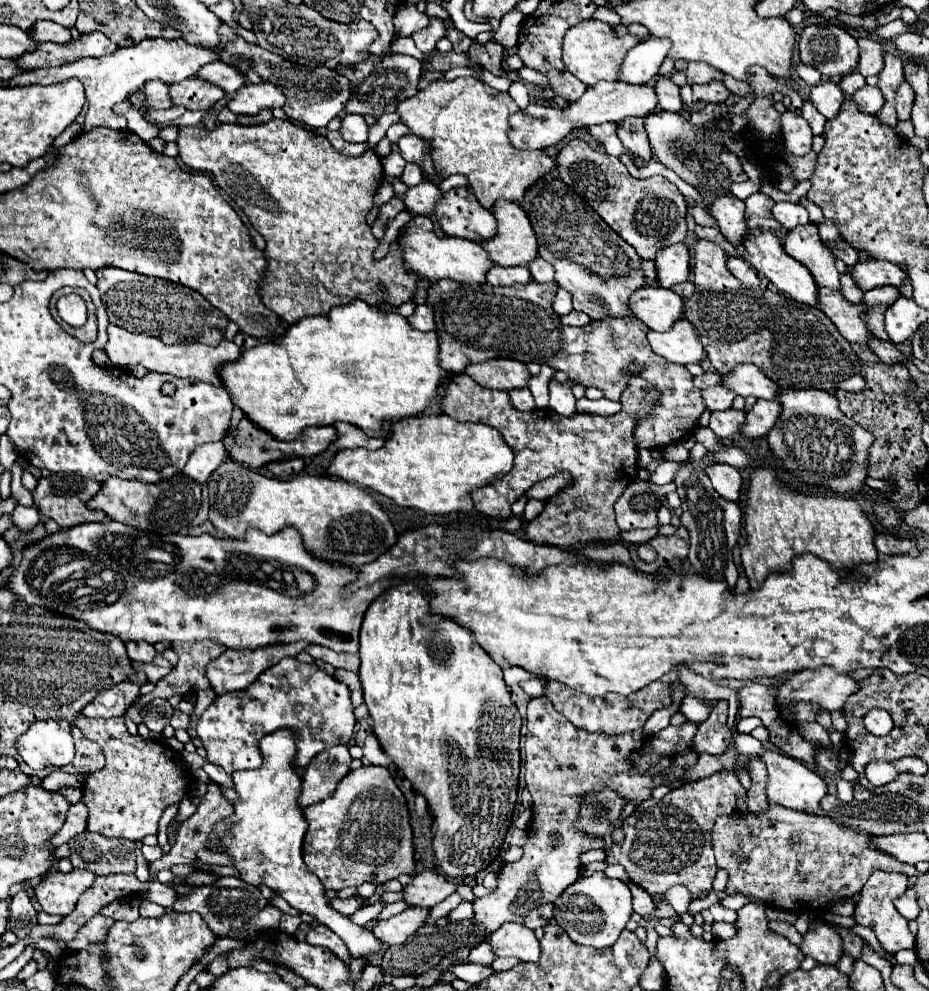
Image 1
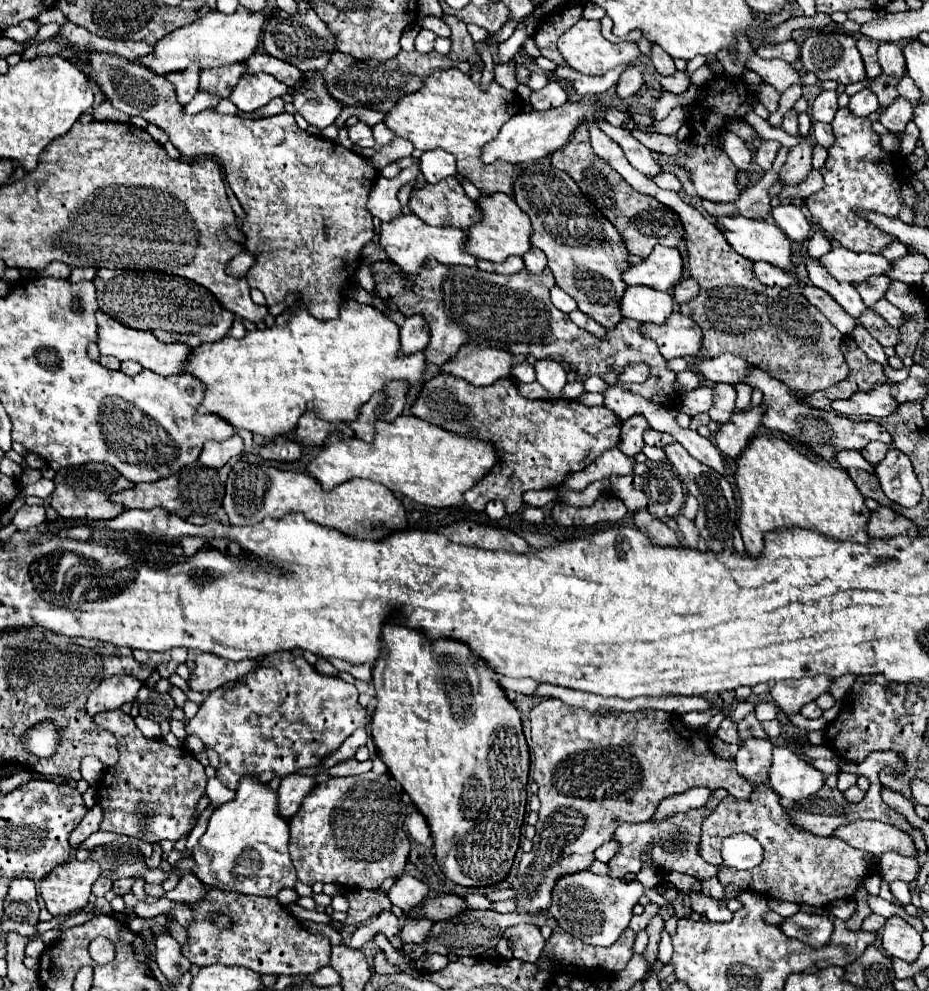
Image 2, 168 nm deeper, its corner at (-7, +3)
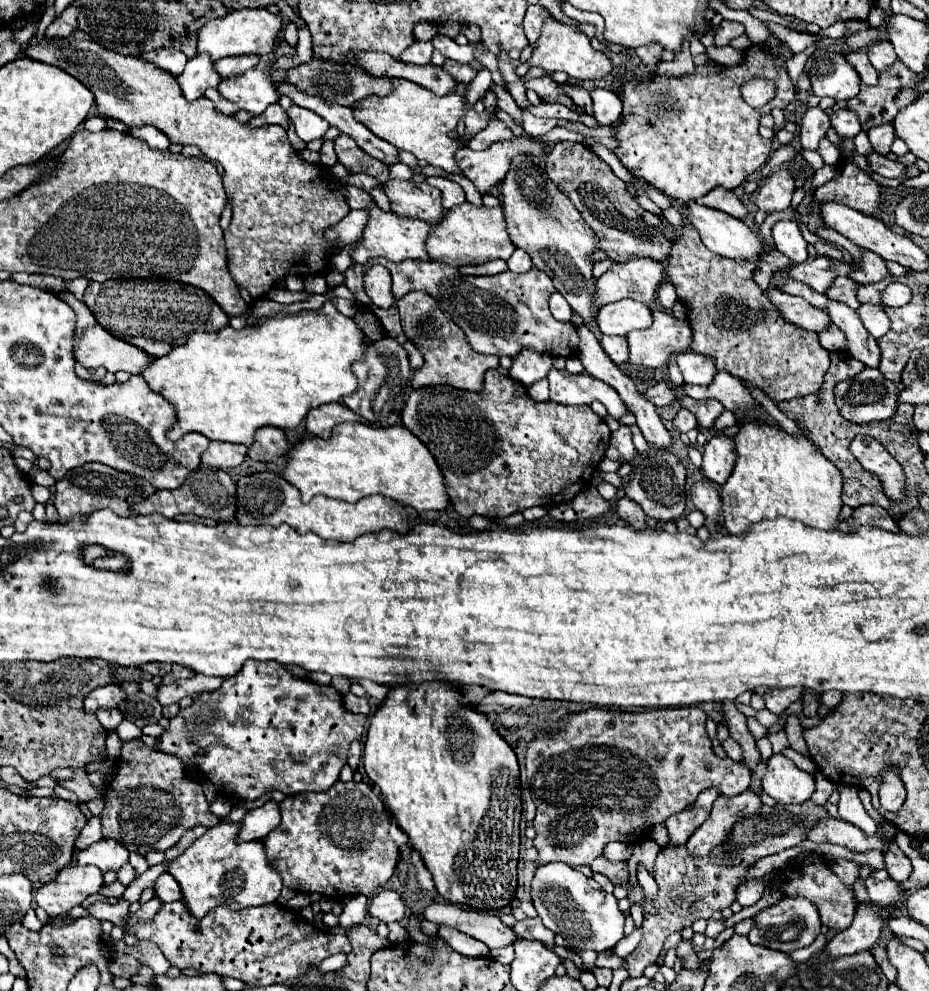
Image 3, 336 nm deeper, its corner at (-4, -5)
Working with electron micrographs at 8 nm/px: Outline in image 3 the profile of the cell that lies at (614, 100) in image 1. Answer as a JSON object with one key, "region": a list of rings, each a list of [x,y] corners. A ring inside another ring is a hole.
{"region":[[[515,137],[511,143],[495,143],[485,151],[473,151],[463,147],[455,153],[455,161],[461,173],[477,187],[481,195],[489,195],[495,185],[509,171],[509,163],[513,155],[543,155],[543,143],[531,141],[527,137]]]}

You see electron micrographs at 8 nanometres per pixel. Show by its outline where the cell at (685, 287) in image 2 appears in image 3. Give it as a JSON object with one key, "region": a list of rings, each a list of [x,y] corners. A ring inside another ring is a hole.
{"region":[[[663,281],[661,287],[657,289],[657,301],[659,305],[669,311],[675,303],[677,303],[677,293],[675,293],[675,287],[669,283],[669,281]]]}

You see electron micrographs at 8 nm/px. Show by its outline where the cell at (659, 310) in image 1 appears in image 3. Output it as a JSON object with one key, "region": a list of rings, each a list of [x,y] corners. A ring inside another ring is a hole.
{"region":[[[621,299],[601,307],[595,315],[595,323],[603,335],[627,335],[633,329],[645,329],[653,321],[651,309],[645,303],[633,299]]]}

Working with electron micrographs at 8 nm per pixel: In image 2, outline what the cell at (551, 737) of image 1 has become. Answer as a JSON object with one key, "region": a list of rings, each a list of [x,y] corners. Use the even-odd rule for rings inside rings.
{"region":[[[546,699],[530,711],[532,721],[532,761],[530,775],[538,783],[538,799],[542,803],[538,811],[536,837],[530,853],[522,853],[518,873],[512,883],[518,913],[542,913],[552,905],[552,887],[564,875],[572,875],[590,869],[594,851],[612,839],[616,827],[622,821],[642,823],[650,819],[660,801],[674,793],[684,793],[692,787],[726,789],[736,799],[750,799],[752,787],[736,771],[734,759],[720,759],[714,755],[698,731],[688,729],[680,715],[666,711],[636,711],[602,715],[586,709],[570,707],[560,699]]]}

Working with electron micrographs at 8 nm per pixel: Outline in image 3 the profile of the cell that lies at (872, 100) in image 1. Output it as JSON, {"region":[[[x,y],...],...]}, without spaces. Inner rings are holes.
{"region":[[[847,109],[833,111],[829,119],[831,119],[831,127],[837,131],[837,135],[841,139],[853,139],[861,131],[861,125],[857,123],[857,117]]]}

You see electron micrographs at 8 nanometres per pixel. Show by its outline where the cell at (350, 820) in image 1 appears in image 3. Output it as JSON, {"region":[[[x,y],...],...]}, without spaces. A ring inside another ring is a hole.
{"region":[[[337,781],[323,793],[289,795],[279,803],[281,823],[261,843],[283,885],[329,897],[371,895],[393,875],[399,849],[389,839],[391,815],[367,783]]]}

